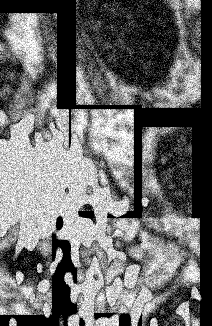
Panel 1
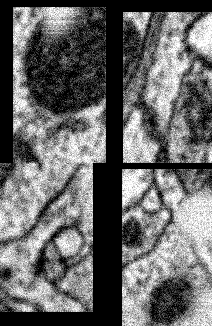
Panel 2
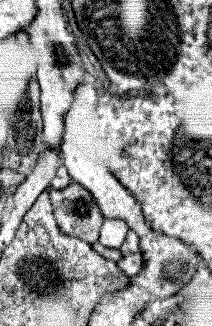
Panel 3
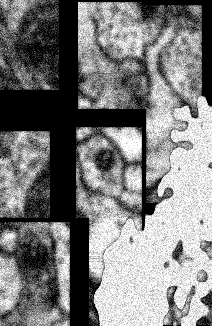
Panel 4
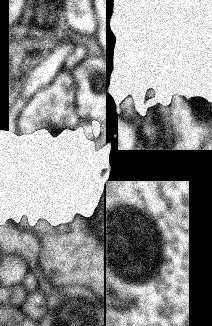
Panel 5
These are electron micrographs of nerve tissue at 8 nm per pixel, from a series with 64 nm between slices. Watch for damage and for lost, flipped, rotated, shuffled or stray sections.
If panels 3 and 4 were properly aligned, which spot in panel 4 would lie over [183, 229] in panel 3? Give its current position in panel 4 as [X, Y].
[138, 50]

